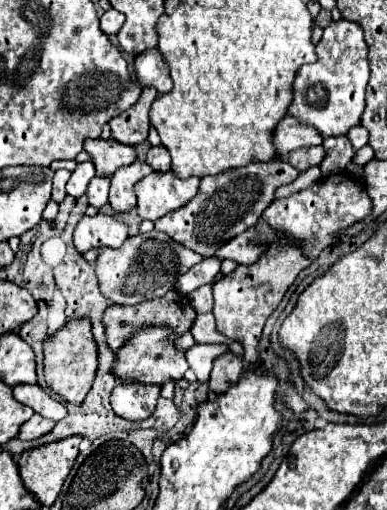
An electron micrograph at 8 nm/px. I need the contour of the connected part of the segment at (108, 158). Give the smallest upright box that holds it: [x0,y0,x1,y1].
[84,140,136,176]

